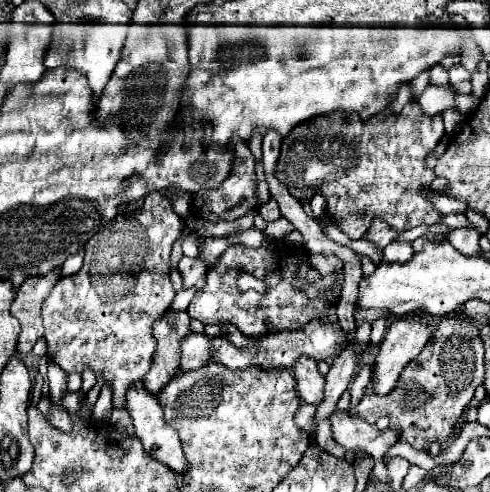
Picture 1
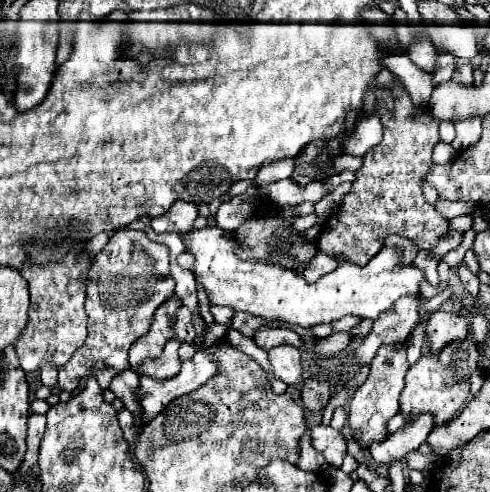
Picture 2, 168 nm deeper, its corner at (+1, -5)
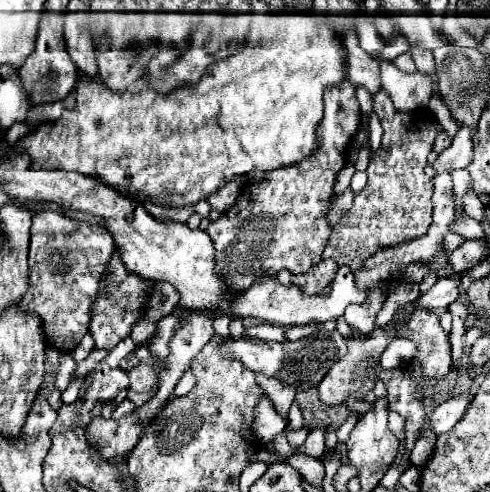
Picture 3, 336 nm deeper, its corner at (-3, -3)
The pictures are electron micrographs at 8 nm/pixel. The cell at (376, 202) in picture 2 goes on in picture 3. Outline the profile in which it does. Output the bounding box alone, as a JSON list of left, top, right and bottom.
[323,89,441,271]

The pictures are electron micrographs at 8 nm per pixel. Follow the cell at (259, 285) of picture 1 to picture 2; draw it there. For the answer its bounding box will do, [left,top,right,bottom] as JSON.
[183,225,427,327]

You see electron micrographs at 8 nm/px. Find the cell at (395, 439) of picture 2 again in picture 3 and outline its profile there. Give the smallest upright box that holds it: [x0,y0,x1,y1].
[429,391,473,435]

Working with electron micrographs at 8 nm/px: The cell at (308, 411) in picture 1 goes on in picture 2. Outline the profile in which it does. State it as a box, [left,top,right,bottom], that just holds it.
[311,425,345,467]

